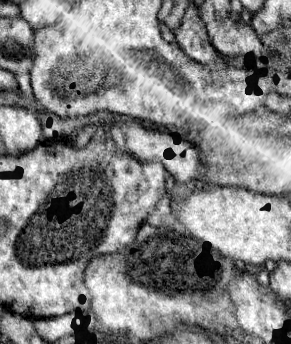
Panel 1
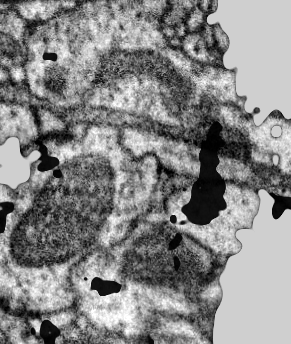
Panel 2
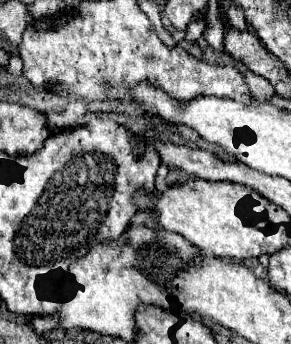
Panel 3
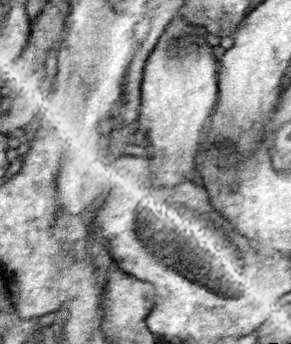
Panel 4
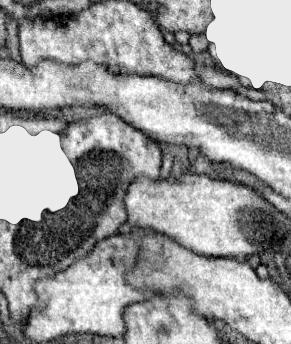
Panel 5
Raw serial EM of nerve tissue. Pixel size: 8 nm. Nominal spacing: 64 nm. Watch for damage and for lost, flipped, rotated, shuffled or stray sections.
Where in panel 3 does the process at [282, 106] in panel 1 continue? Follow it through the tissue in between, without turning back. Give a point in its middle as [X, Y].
[260, 88]

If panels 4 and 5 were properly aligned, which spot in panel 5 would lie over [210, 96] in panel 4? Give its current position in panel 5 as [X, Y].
[209, 249]

